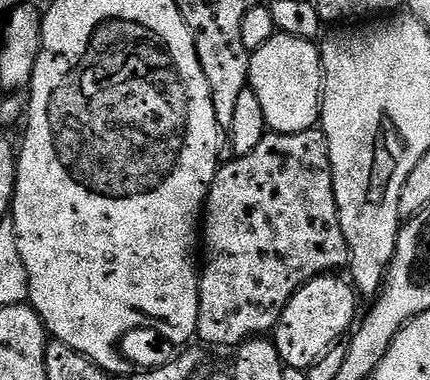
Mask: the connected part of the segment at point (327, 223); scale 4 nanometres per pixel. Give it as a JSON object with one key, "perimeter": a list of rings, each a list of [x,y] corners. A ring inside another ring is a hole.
{"perimeter":[[[321,130],[305,131],[295,135],[276,135],[268,133],[260,145],[248,155],[239,155],[231,158],[231,163],[223,162],[214,174],[214,180],[210,186],[210,192],[206,198],[204,218],[200,224],[200,243],[206,247],[206,259],[200,263],[200,278],[198,288],[200,289],[200,313],[198,314],[199,340],[211,343],[214,347],[237,348],[247,339],[265,336],[273,332],[278,326],[282,310],[288,305],[288,301],[297,293],[309,279],[317,279],[320,275],[338,273],[349,264],[350,250],[344,241],[344,233],[340,229],[340,217],[336,205],[336,193],[334,192],[334,178],[330,168],[330,152],[326,150],[326,141]]]}

